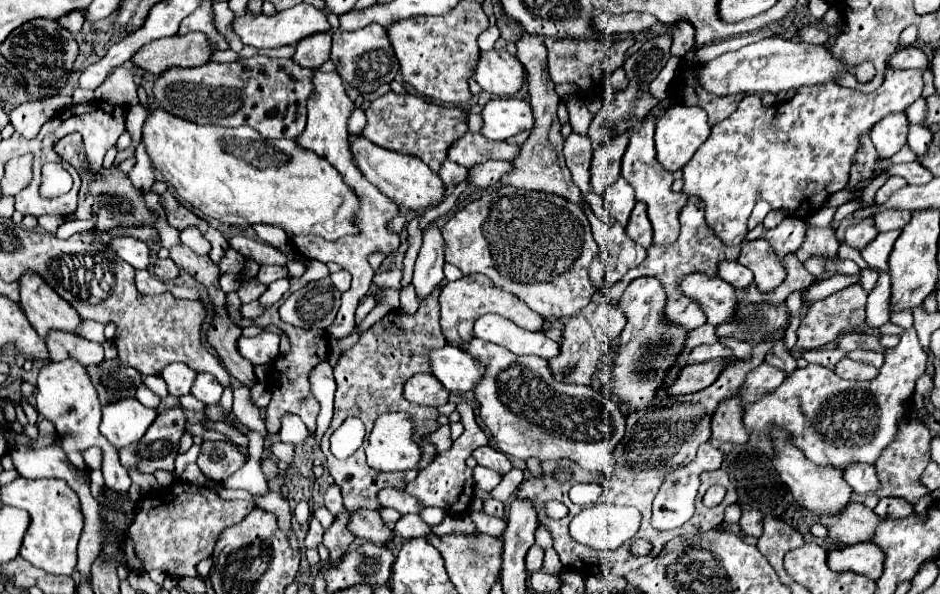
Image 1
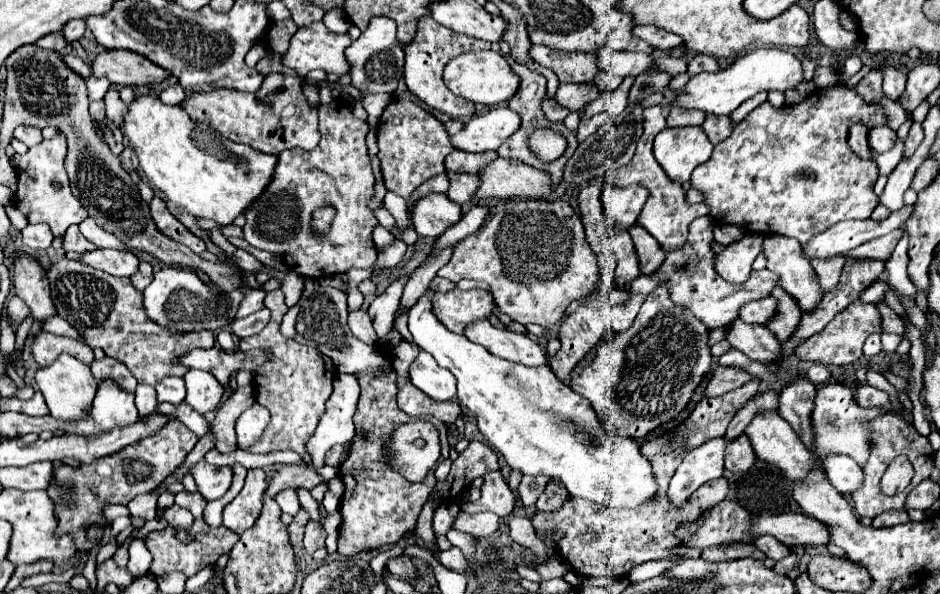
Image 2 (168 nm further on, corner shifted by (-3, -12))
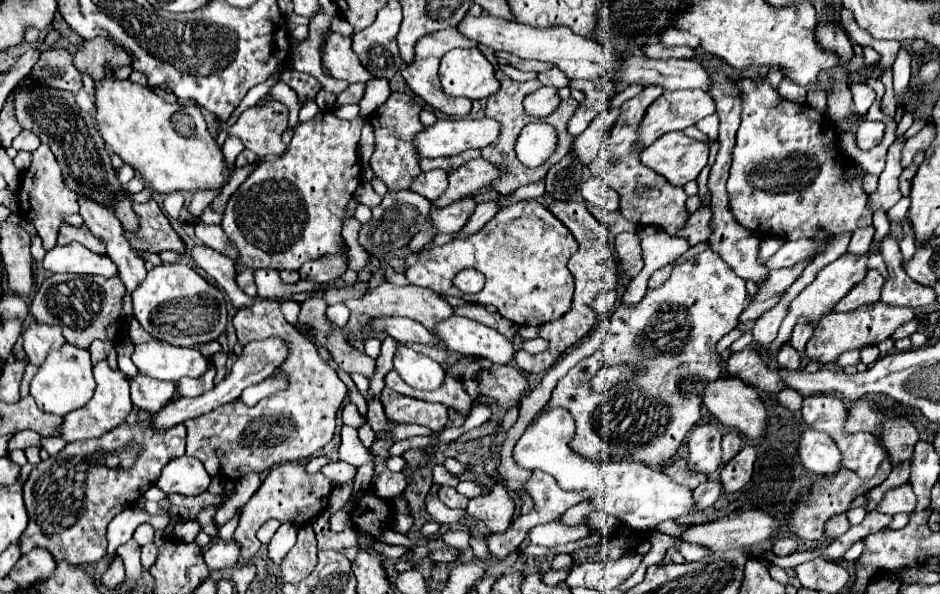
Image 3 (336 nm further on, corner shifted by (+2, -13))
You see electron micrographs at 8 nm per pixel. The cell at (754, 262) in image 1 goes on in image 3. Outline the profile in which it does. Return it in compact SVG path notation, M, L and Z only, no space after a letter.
M785 344L779 350L775 362L779 362L779 366L783 366L785 370L799 370L801 368L801 354L797 350L793 350L789 344Z

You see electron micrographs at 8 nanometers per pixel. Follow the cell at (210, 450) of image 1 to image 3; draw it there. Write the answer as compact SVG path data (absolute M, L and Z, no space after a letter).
M181 456L171 460L155 486L165 494L181 494L181 496L197 496L207 492L211 478L207 476L203 464L197 458Z

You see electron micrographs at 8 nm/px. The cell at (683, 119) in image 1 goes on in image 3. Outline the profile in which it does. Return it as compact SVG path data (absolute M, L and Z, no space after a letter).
M671 132L653 142L643 154L641 162L661 174L673 186L685 186L697 180L707 164L709 144L691 140L683 132Z

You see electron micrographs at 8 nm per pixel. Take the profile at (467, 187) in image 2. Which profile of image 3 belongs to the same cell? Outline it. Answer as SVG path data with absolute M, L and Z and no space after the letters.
M431 170L431 172L421 172L419 178L409 186L411 192L423 194L427 200L437 200L441 192L447 188L447 172L445 170Z

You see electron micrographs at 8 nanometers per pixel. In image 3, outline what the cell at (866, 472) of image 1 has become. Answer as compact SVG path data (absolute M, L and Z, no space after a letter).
M809 426L799 432L799 458L801 464L817 476L827 476L841 468L841 452L835 440Z

